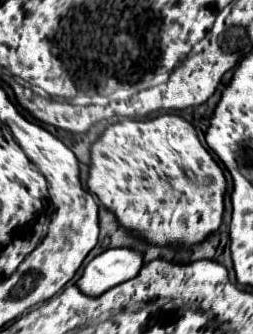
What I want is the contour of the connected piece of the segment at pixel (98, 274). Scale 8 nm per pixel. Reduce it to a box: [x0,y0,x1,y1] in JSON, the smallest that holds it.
[76,247,144,297]

